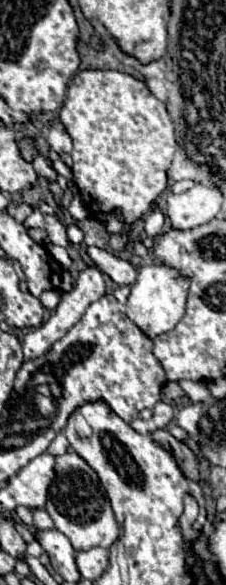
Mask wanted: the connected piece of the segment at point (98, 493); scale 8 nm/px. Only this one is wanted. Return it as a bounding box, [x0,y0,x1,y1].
[45,452,119,550]

